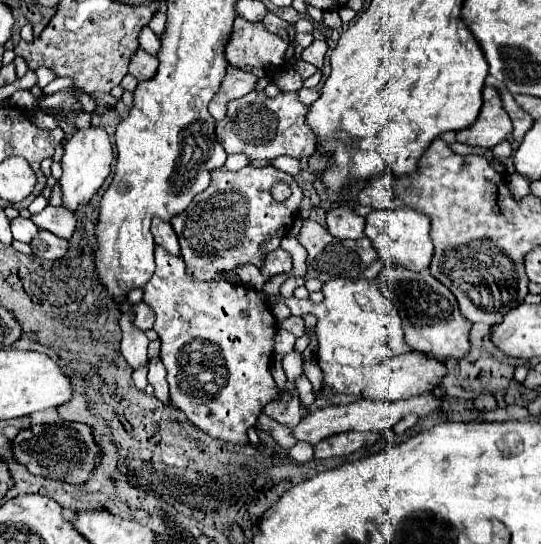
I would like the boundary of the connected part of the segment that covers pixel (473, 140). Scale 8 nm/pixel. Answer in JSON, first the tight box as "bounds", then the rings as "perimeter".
{"bounds":[457,86,513,148],"perimeter":[[[485,86],[483,108],[479,112],[477,122],[465,130],[459,130],[457,140],[471,146],[493,148],[495,144],[503,142],[511,132],[513,132],[513,124],[501,104],[499,90],[495,86]]]}

